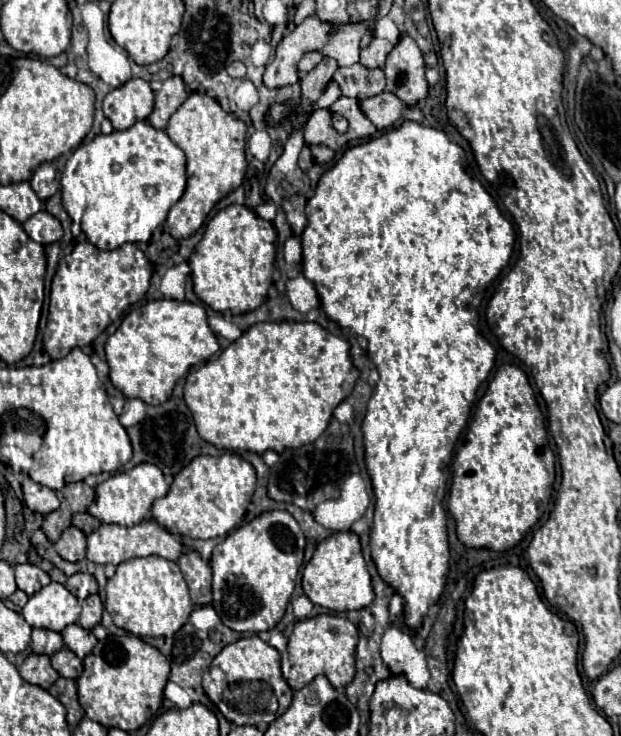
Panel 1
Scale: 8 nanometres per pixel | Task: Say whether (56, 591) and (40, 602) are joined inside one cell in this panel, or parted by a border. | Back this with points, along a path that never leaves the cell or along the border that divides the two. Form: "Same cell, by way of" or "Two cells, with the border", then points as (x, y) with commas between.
Same cell, by way of (48, 594)

